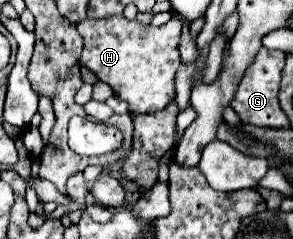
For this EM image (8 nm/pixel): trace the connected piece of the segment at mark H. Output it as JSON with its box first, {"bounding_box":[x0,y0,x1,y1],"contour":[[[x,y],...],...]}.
{"bounding_box":[76,16,180,114],"contour":[[[108,16],[100,20],[86,18],[76,28],[84,38],[80,64],[92,70],[98,80],[106,82],[118,98],[126,100],[132,114],[154,114],[174,100],[174,74],[180,66],[180,20],[172,18],[168,24],[156,28],[142,26],[124,16]]]}

